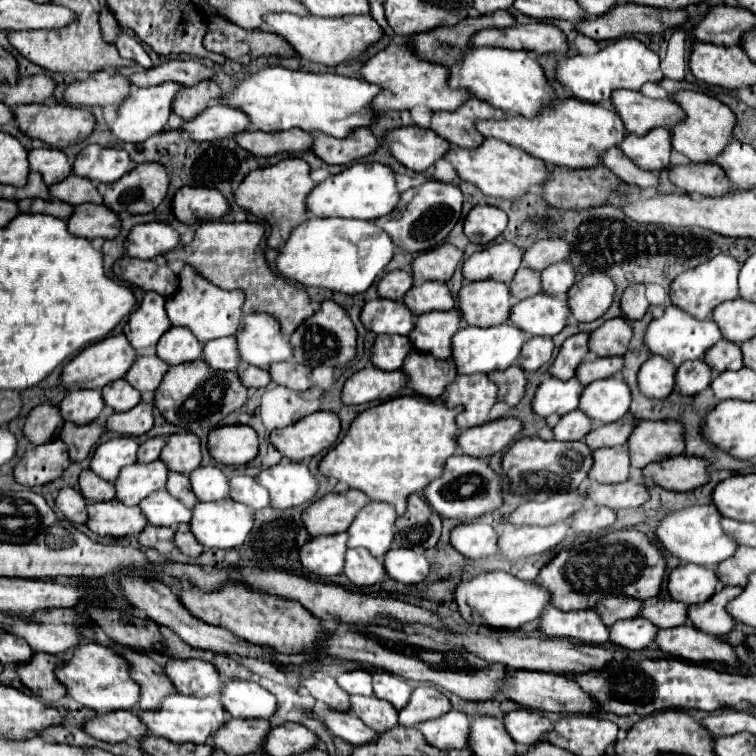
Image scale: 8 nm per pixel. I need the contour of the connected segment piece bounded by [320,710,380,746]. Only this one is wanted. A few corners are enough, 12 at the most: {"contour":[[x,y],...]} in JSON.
{"contour":[[352,712],[320,716],[328,730],[356,746],[378,740]]}

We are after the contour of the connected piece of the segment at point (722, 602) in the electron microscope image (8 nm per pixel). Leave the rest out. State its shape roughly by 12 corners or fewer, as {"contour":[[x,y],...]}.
{"contour":[[724,586],[704,604],[688,606],[688,622],[710,636],[734,626],[726,604],[740,586]]}

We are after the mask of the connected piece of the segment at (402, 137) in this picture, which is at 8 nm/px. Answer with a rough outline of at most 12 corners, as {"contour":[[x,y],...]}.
{"contour":[[404,126],[388,132],[396,160],[428,170],[452,148],[434,130]]}

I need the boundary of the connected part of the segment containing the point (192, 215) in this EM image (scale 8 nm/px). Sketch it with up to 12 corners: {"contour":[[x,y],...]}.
{"contour":[[182,186],[172,200],[184,224],[220,220],[226,198],[214,188]]}

